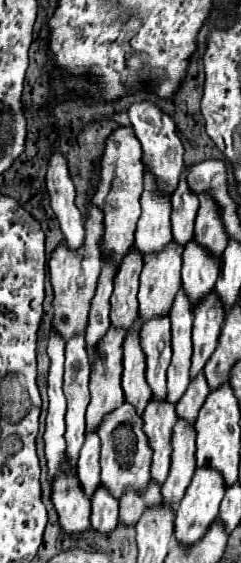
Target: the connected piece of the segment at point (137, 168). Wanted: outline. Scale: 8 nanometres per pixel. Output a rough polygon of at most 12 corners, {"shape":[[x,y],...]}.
{"shape":[[131,126],[107,140],[91,204],[103,212],[103,260],[133,246],[143,192]]}

